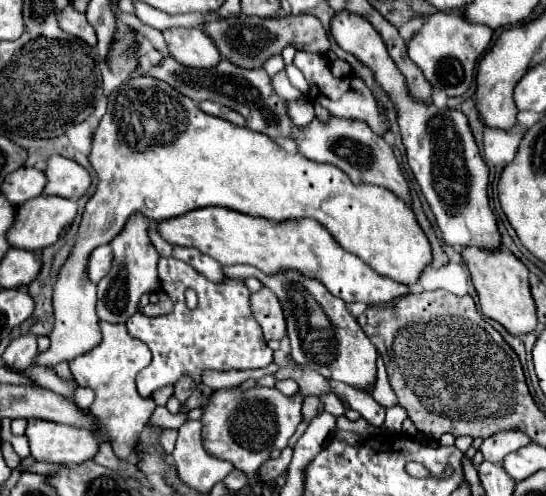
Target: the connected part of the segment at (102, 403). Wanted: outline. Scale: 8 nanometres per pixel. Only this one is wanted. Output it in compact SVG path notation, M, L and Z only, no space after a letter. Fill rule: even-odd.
M101 322L101 332L103 332L101 344L73 360L73 378L77 380L79 386L87 386L95 392L91 412L99 416L97 418L99 422L103 422L103 428L107 430L111 440L109 444L117 458L127 460L129 454L133 452L133 446L137 444L137 436L143 424L151 418L157 406L153 398L143 398L135 386L135 376L141 368L145 368L151 362L151 352L147 344L141 344L127 332L125 324Z

